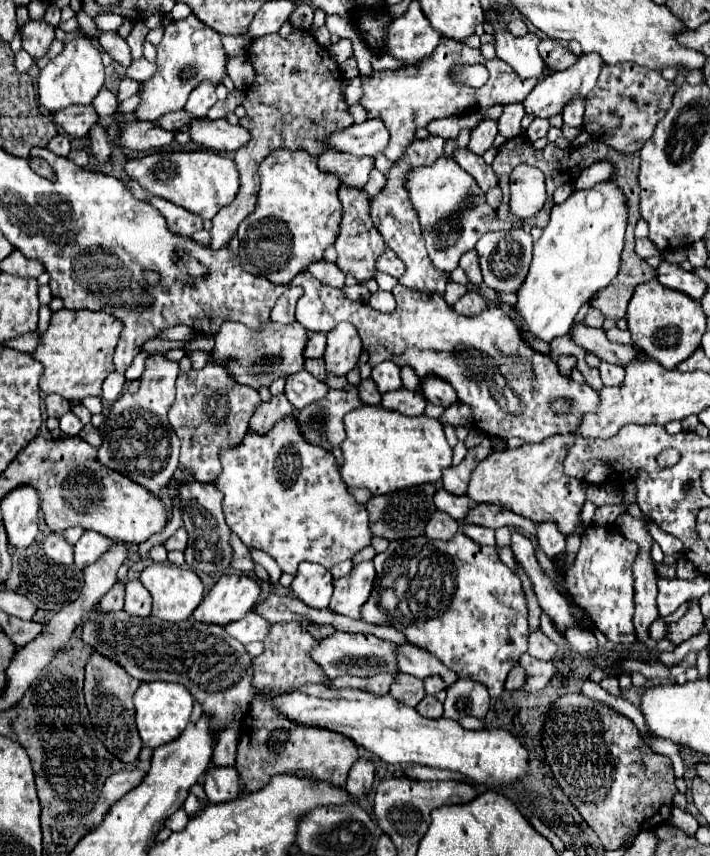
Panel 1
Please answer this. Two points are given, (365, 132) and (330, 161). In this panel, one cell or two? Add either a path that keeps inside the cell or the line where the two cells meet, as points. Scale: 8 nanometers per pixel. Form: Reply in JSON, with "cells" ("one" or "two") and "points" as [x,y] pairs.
{"cells":"two","points":[[326,151],[336,150],[344,152],[345,154],[352,154],[353,156],[373,157]]}

